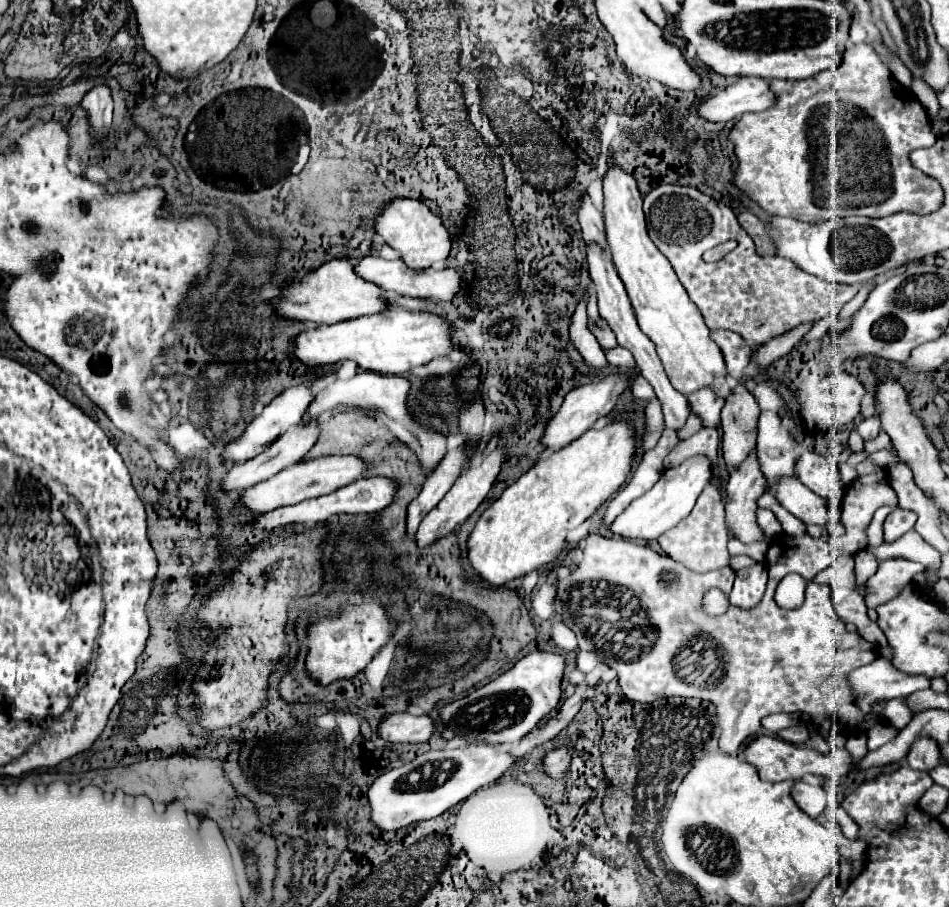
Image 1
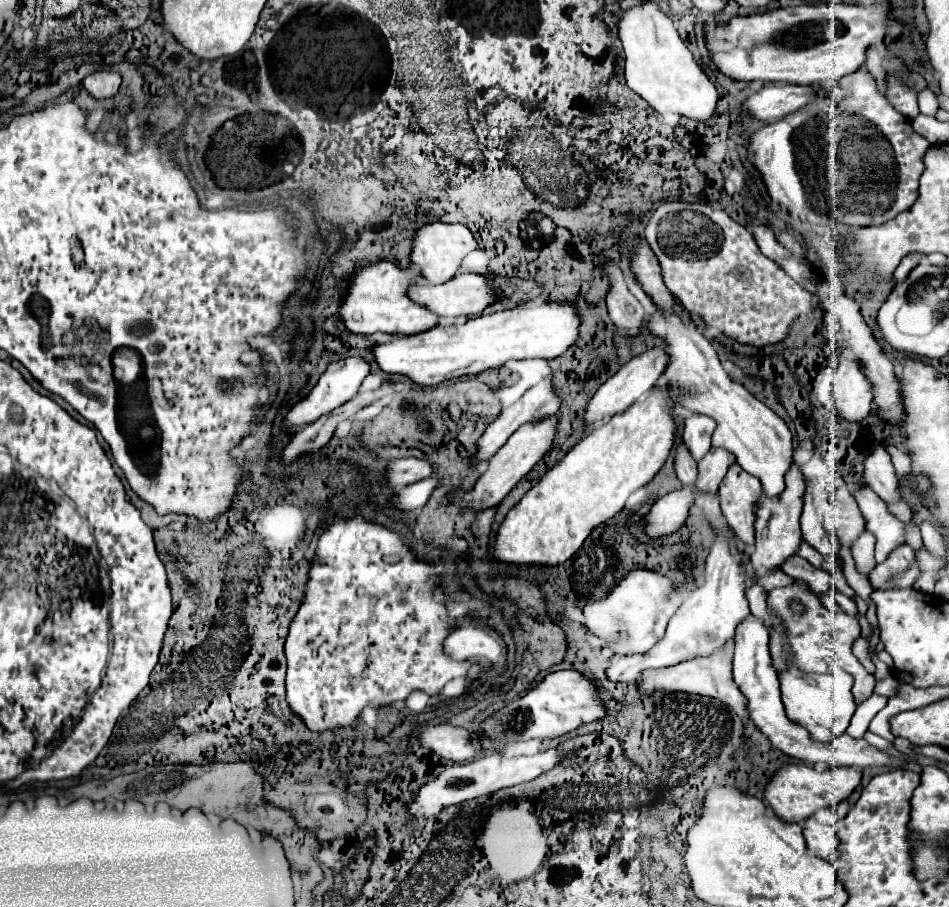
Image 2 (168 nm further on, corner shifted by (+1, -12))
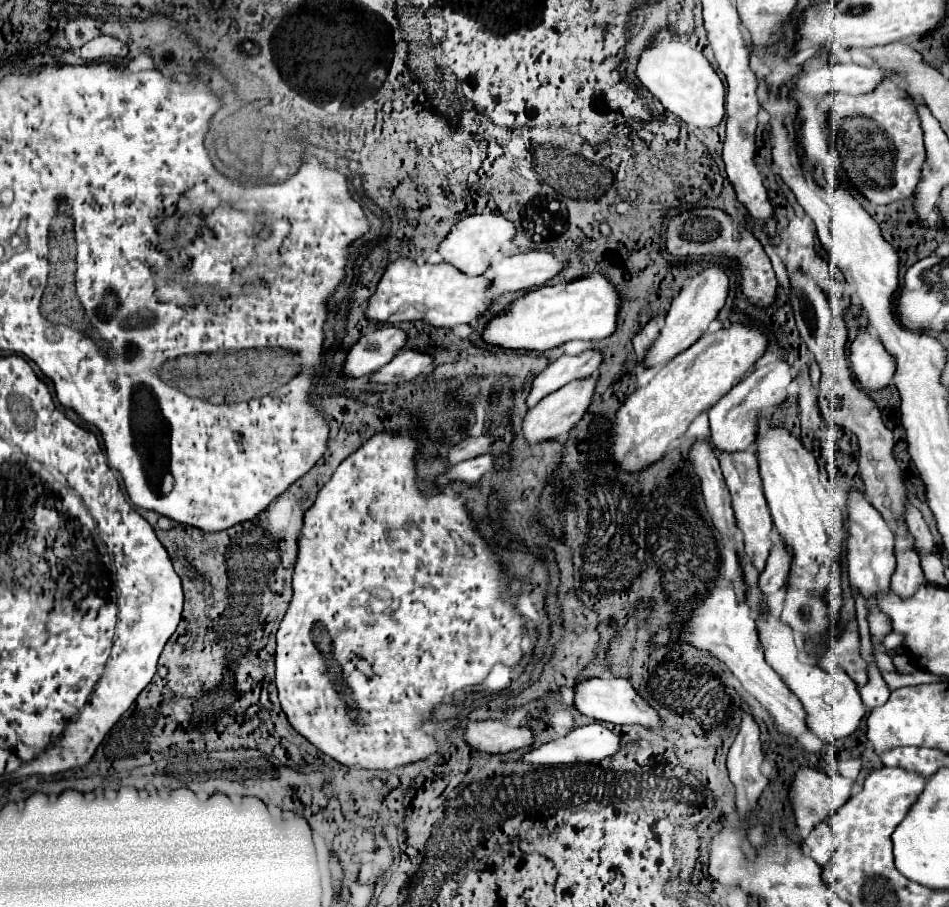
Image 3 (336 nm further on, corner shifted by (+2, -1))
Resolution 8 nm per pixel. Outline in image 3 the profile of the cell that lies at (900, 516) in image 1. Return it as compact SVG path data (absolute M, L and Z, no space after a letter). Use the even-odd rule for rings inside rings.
M897 551L897 569L891 577L891 591L899 597L911 597L917 589L917 585L925 583L923 569L919 565L917 553L911 551Z

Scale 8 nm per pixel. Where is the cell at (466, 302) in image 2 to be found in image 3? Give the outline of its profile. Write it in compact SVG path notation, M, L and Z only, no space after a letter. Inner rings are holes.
M535 249L493 261L493 265L485 271L485 277L493 281L491 289L501 295L507 291L543 287L547 281L555 279L565 267L567 263L559 261L553 253Z

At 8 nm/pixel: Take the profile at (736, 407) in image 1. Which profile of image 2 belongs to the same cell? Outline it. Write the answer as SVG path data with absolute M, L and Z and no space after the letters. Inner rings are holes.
M738 462L728 468L728 474L718 490L722 514L726 516L730 528L734 528L738 538L748 542L750 546L754 546L754 506L760 494L760 480L756 476L750 476Z

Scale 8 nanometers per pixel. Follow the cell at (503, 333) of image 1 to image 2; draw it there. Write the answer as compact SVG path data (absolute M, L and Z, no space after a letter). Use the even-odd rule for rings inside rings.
M540 304L520 312L494 312L470 318L466 324L436 324L430 332L412 336L394 334L388 342L370 348L374 362L386 374L410 378L418 386L438 386L442 382L480 374L488 368L524 358L556 358L578 338L578 314L574 304Z

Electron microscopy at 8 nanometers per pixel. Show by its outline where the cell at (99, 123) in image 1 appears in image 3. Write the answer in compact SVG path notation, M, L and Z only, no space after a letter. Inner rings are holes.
M99 35L91 39L87 45L83 45L79 53L83 59L115 59L115 57L125 57L127 51L129 51L127 43L119 41L117 37Z

